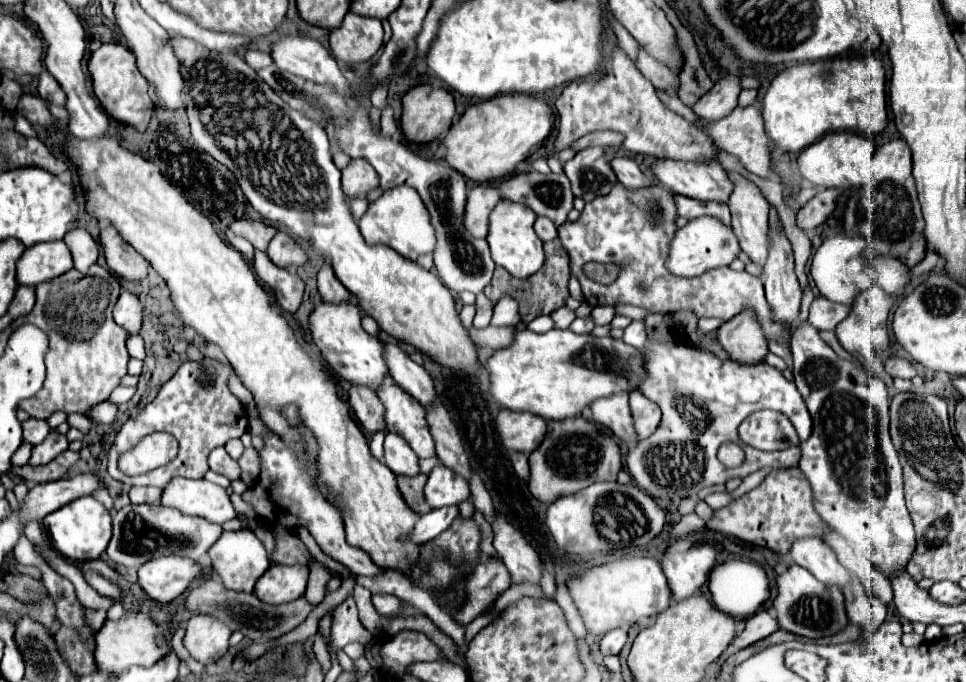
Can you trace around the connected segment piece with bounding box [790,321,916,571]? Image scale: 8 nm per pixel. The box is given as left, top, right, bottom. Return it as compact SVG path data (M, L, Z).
M800 321L794 327L790 335L790 349L794 357L794 383L804 397L814 423L810 439L802 445L798 469L812 487L812 505L816 513L848 543L852 543L852 547L866 547L866 553L874 553L884 571L906 565L914 551L916 539L912 519L904 505L902 467L888 435L890 397L884 381L868 375L854 361L838 357L820 337L820 331L810 325L810 321Z

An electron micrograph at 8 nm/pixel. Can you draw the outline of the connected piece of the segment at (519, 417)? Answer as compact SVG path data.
M502 409L496 417L498 435L510 451L532 453L546 435L546 421L530 411Z

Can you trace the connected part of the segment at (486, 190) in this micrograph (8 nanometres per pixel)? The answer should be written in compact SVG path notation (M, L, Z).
M476 185L468 193L468 203L466 203L466 223L468 231L476 237L486 237L488 235L488 223L490 223L490 213L500 201L500 193L496 187L486 187L486 185Z

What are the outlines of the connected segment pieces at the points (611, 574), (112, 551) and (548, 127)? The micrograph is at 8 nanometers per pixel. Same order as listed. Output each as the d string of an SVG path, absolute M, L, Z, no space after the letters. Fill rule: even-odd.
M650 557L620 559L604 563L602 567L588 569L584 575L568 581L568 591L592 637L622 625L632 625L642 617L658 615L672 603L672 591L668 587L662 565Z
M126 505L114 515L114 533L106 555L118 567L140 567L142 563L154 559L156 555L178 553L184 557L200 559L220 537L222 527L208 523L198 517L180 515L180 511L164 505Z
M512 93L496 95L466 109L466 113L448 129L442 145L448 149L446 161L472 181L488 181L510 175L520 161L526 161L548 139L554 129L556 113L536 95Z

